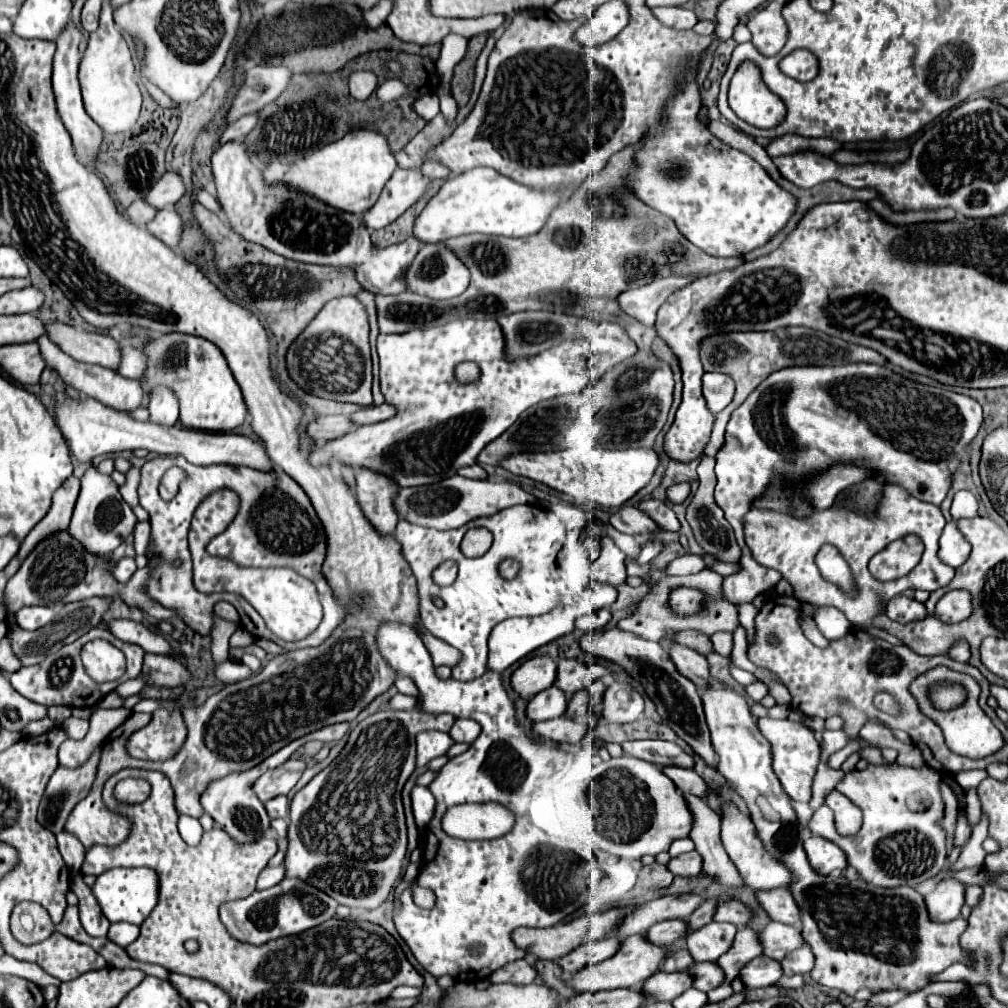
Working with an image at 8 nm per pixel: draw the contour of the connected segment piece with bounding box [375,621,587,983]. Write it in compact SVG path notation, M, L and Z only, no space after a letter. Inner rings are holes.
M381 621L375 643L381 657L397 675L415 681L427 713L467 715L483 729L471 747L463 755L453 757L429 785L437 807L429 823L417 885L435 893L435 905L421 909L415 905L411 889L405 889L399 895L401 905L393 911L399 935L431 975L451 975L461 983L477 983L489 979L505 963L527 957L527 951L513 943L513 929L553 927L587 903L583 883L579 883L583 879L585 857L581 853L557 853L551 845L551 831L547 833L549 823L541 821L541 799L555 799L555 775L567 771L567 751L539 741L525 731L515 717L515 703L503 685L501 673L487 671L473 681L439 679L421 637L411 625L397 621ZM485 801L509 805L519 825L501 839L491 841L447 837L441 829L441 819L449 807Z

